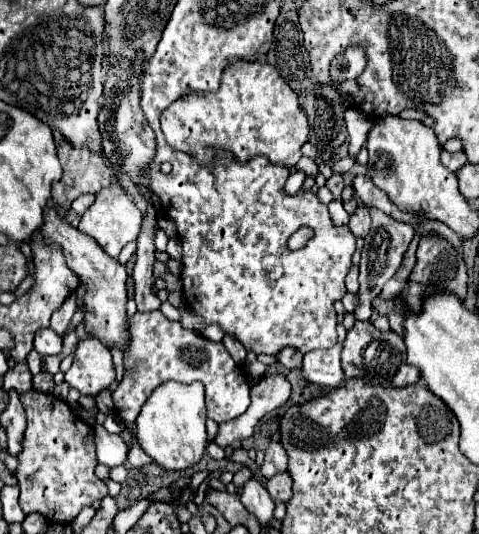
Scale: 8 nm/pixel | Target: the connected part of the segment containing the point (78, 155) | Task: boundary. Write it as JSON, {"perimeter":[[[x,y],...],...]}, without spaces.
{"perimeter":[[[66,141],[58,147],[58,159],[64,167],[64,175],[52,185],[52,199],[56,203],[76,199],[82,193],[98,193],[112,183],[112,171],[106,163],[90,159],[86,151],[74,151]]]}

